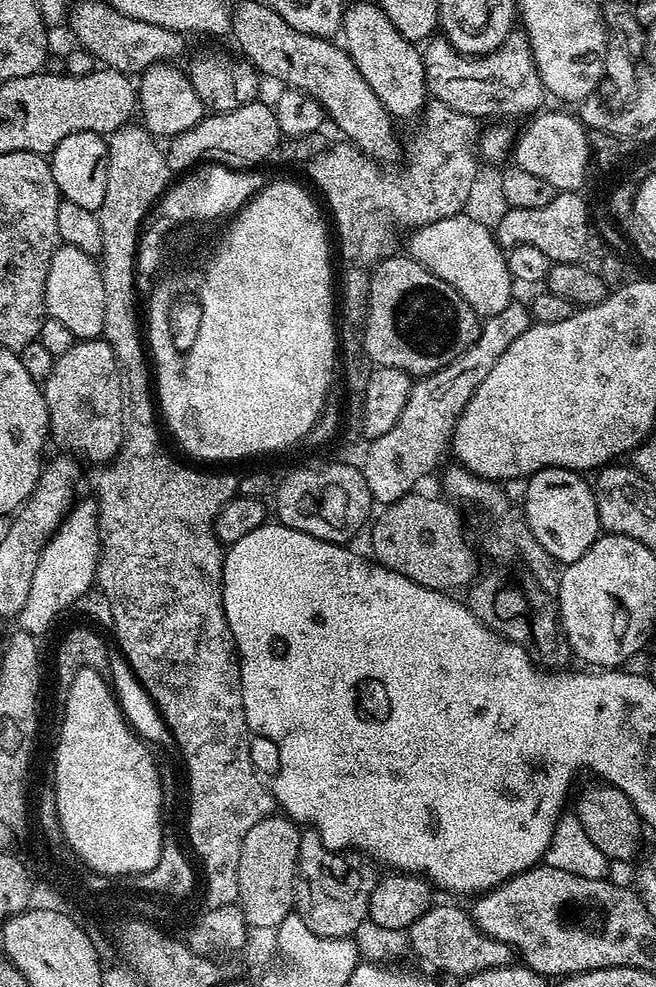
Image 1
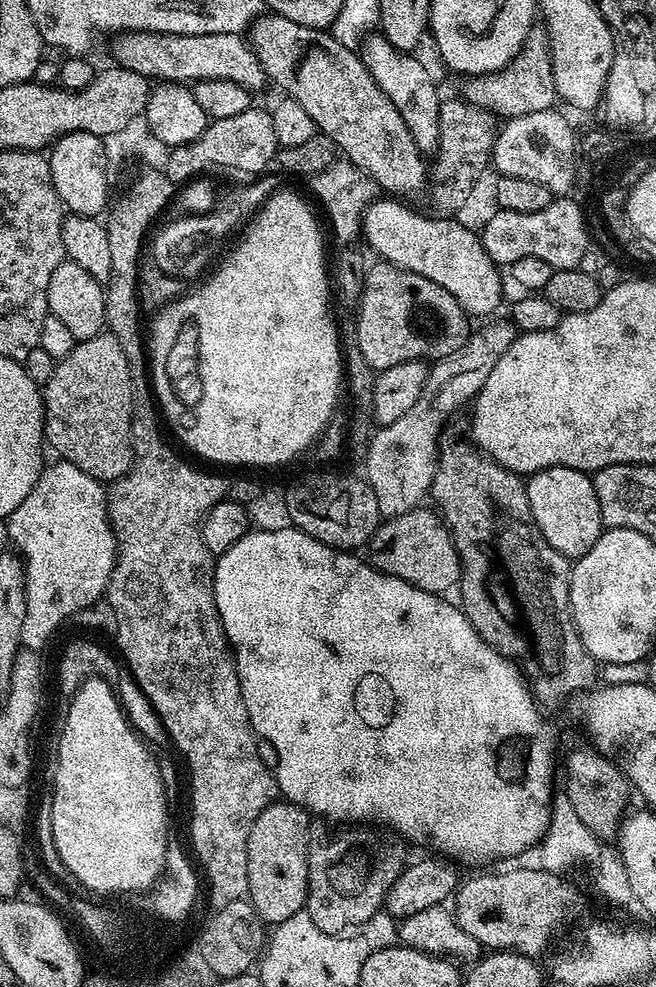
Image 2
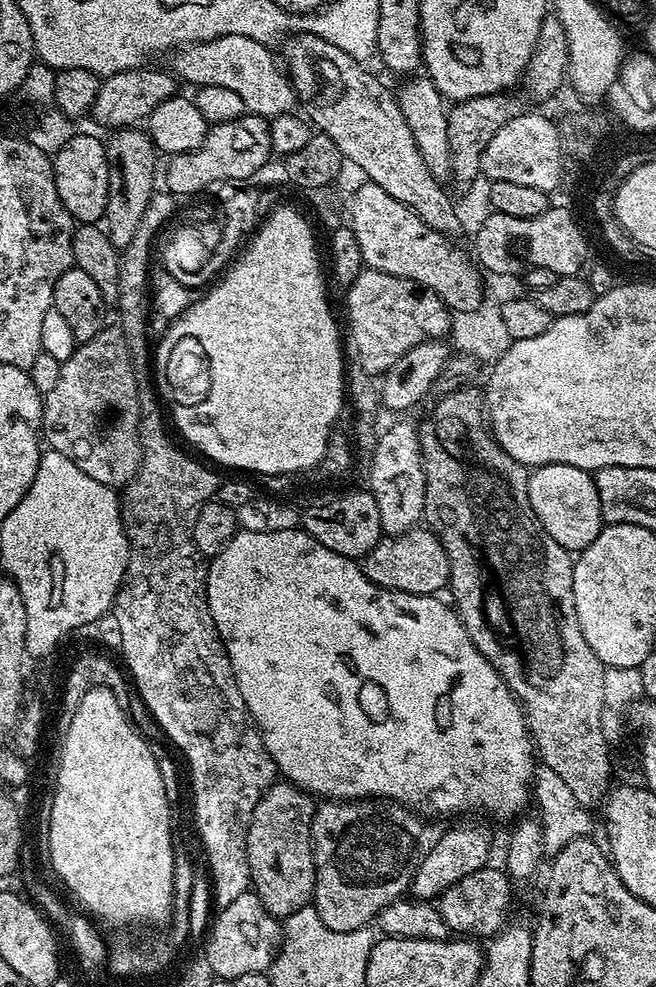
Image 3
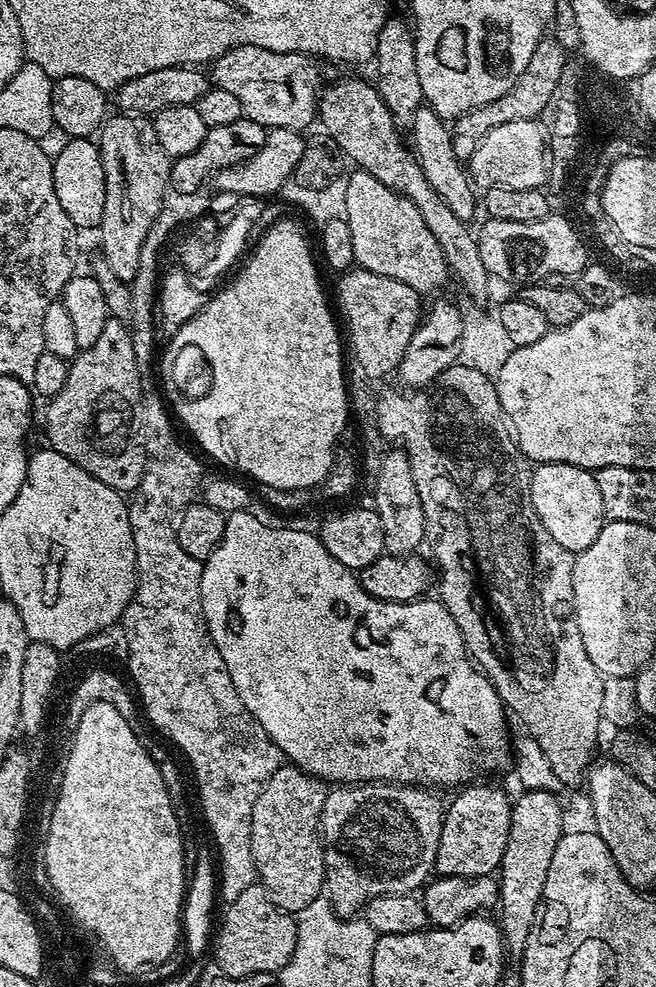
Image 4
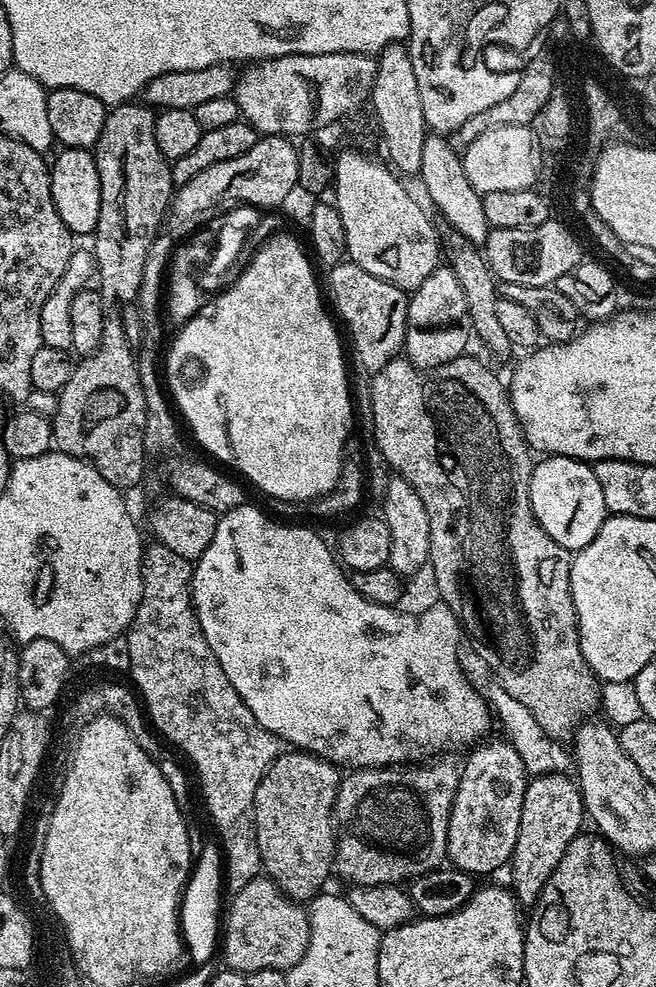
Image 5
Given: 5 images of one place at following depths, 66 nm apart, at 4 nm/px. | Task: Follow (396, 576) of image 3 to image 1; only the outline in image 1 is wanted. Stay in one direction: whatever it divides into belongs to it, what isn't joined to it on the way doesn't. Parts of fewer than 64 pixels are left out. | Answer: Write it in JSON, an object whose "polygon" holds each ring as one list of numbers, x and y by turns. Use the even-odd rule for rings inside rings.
{"polygon":[[409,494,398,502,387,505,381,511,384,513,377,518,376,525,374,520,371,525,371,555,375,563,402,574,415,584,421,584,423,588,452,590,448,588,475,581,478,567,476,568,476,560,464,541,464,524,460,521,459,512,461,509,439,495,416,495]]}

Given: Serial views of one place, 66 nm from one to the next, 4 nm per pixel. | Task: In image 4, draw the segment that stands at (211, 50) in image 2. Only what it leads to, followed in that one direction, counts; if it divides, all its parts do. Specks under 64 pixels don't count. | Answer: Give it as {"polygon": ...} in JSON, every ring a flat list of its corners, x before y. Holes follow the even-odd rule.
{"polygon":[[240,44,212,61,210,80,215,87,238,98,247,119,267,129,281,128,300,132,314,120,314,105,318,100,316,68,312,63,313,57,302,52,275,52,262,50,260,46]]}

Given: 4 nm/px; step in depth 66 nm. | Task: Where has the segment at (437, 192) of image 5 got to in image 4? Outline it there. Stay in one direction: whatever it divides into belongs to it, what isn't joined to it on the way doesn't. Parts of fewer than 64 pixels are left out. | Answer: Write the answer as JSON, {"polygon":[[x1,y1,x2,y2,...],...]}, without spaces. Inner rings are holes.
{"polygon":[[421,106,414,114,410,125,412,131,412,140,410,147,415,155,418,166,422,166,422,174,426,174,426,182,438,190,438,198,454,210,454,214,462,221,471,221,471,216,478,212,478,196,472,193,474,189,473,181,470,179,470,173,454,154,454,142,449,125,440,117,440,115,427,106]]}

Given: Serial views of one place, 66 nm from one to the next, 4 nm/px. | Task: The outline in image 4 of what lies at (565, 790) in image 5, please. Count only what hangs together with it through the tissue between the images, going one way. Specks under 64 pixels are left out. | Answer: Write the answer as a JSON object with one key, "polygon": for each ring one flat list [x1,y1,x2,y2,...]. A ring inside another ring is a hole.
{"polygon":[[524,790,519,793,520,797,515,797,512,806,512,821,510,822,510,838,506,838,506,854,502,854,502,862,498,869,498,883,500,885,500,898,498,901,498,923,500,925,500,932,504,935,504,946,509,953,514,954,513,957,519,958,524,954,524,947,526,946,526,938,530,938,530,930,536,924,536,918,540,911,540,899,542,898,542,886,546,886,546,873,550,870,550,858,554,858,554,846,558,846,561,836,566,831,564,825,564,812,560,809,560,796,554,792,547,792,546,790,534,790,533,792]]}

